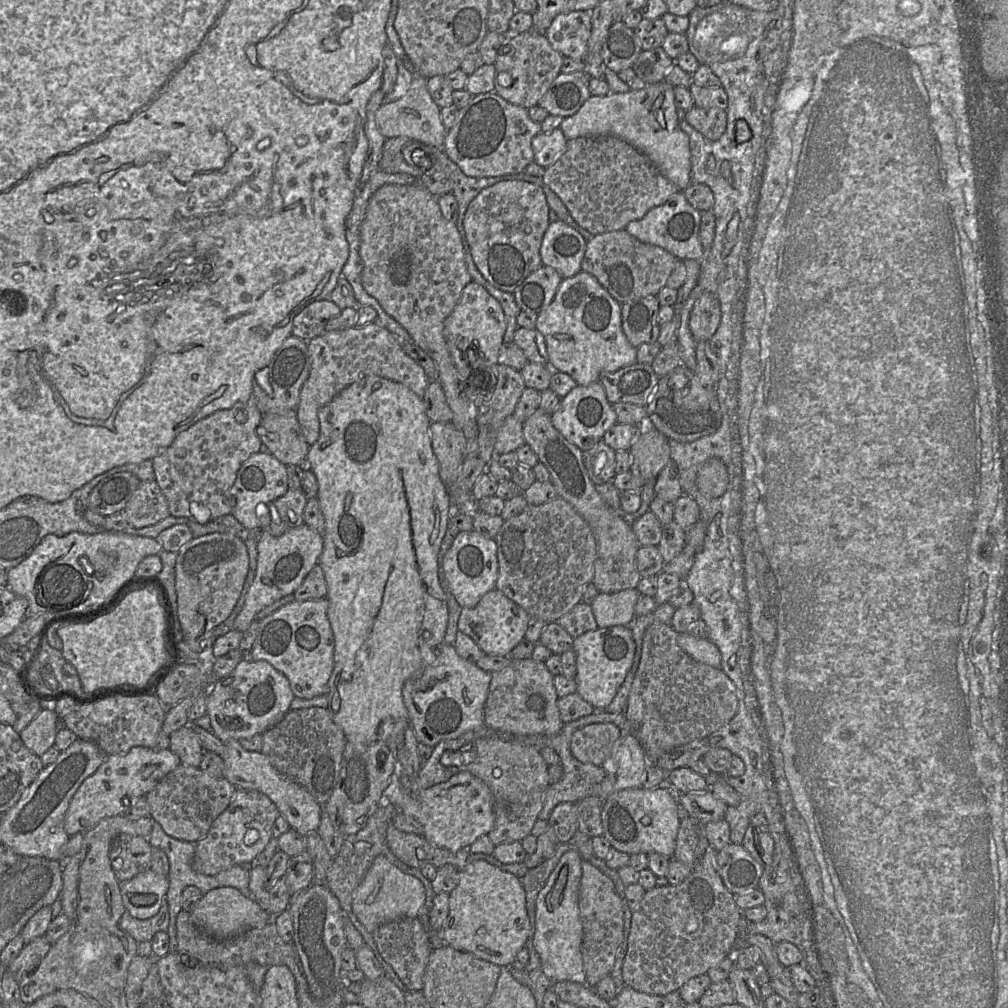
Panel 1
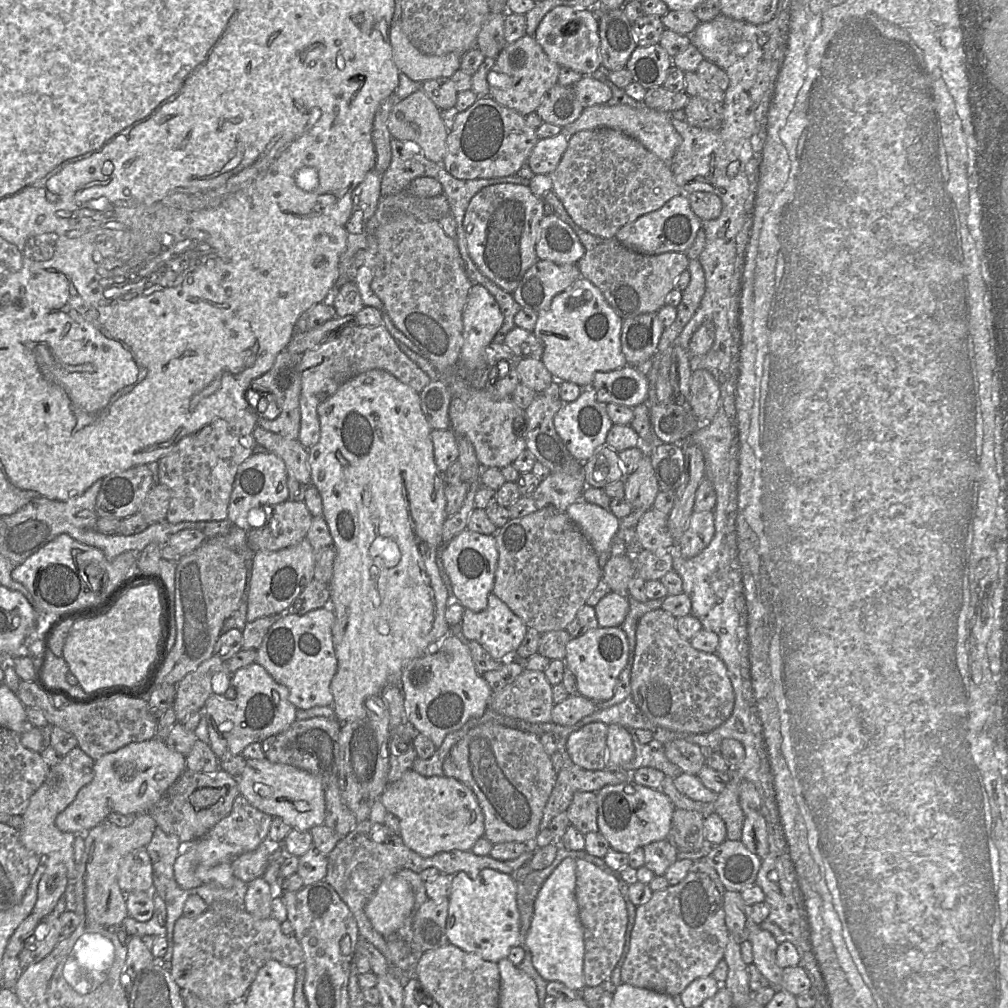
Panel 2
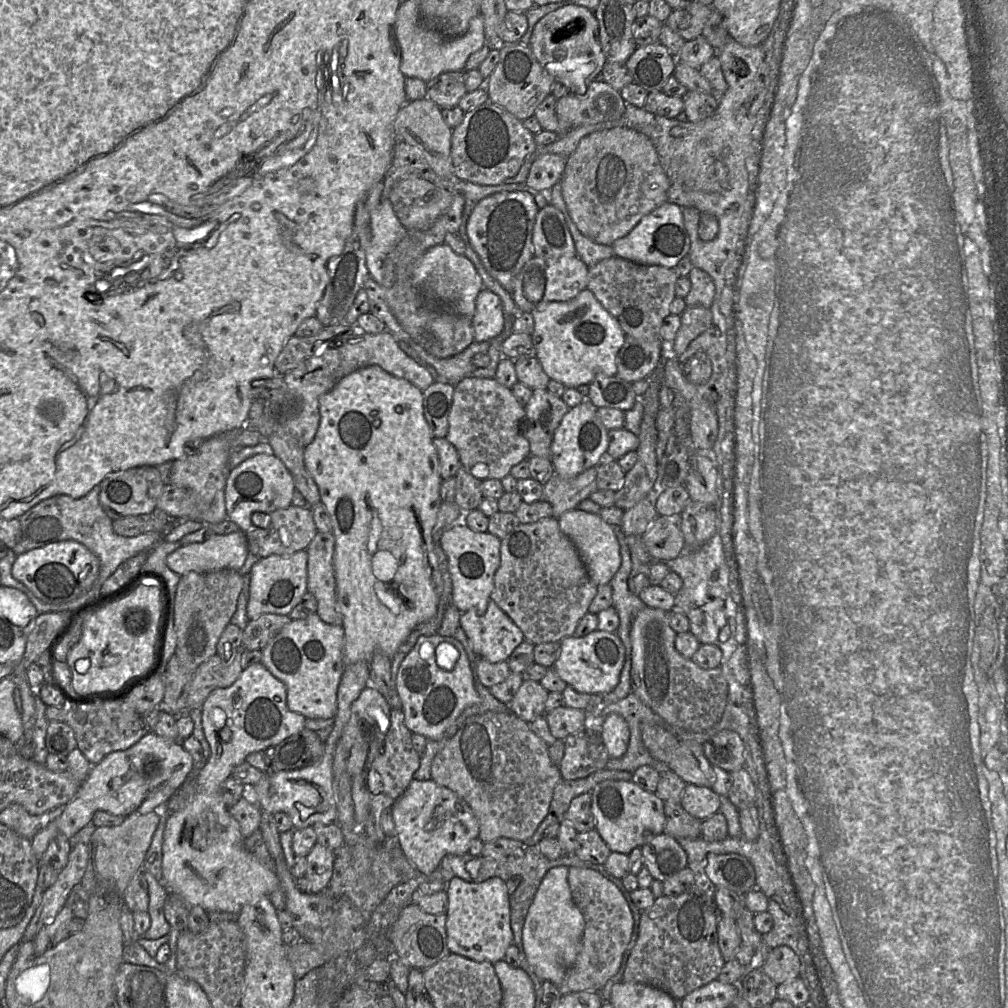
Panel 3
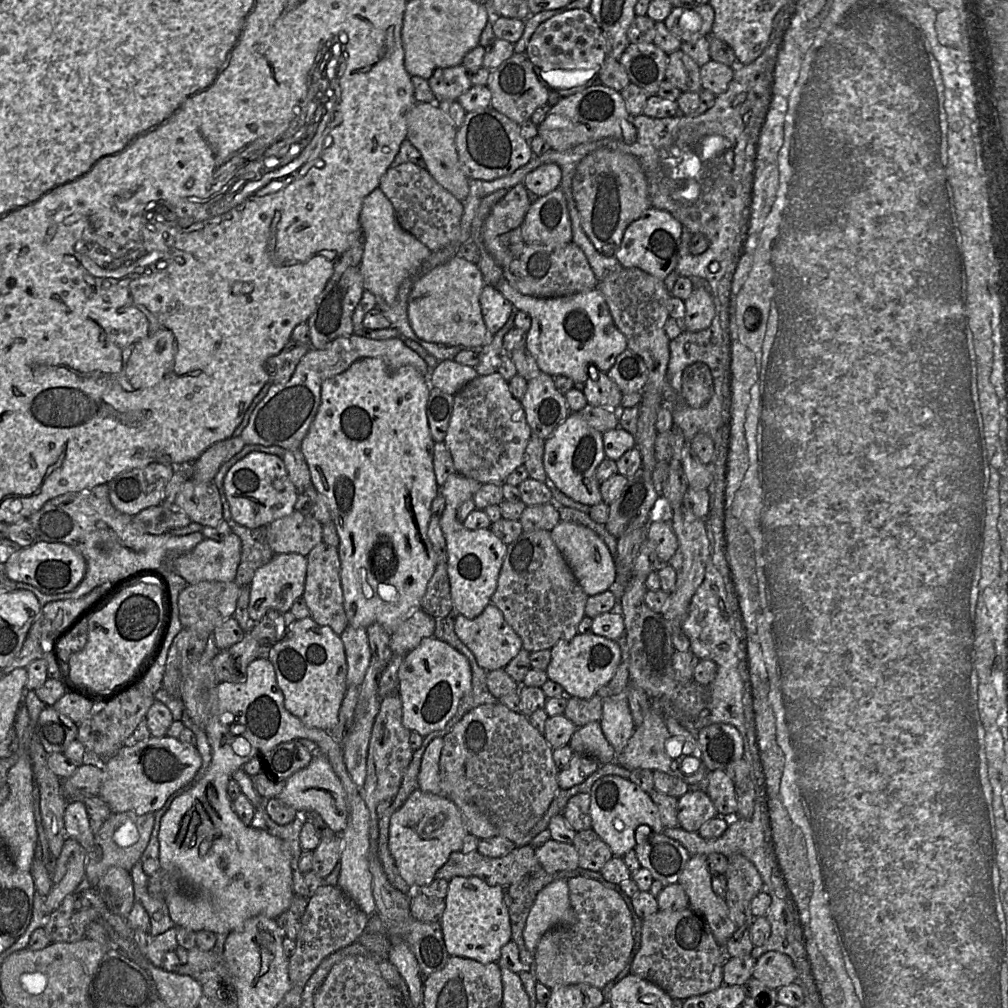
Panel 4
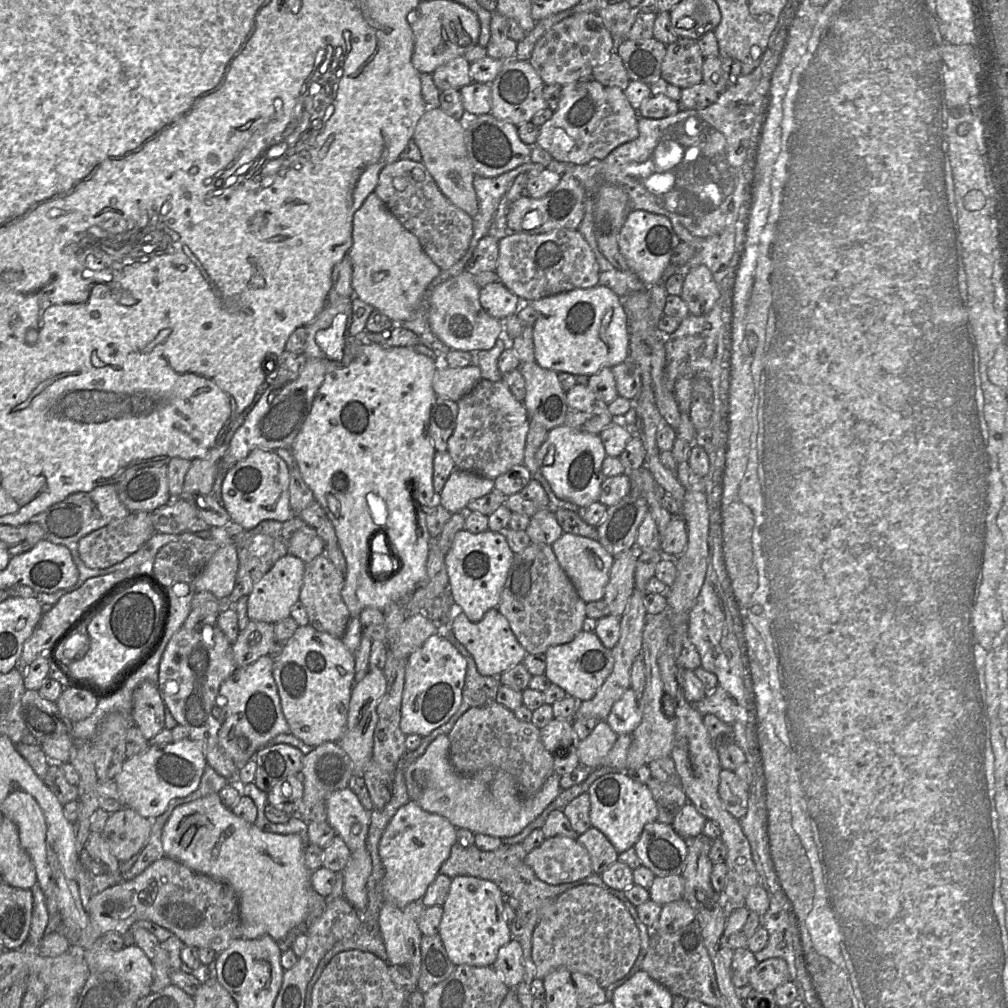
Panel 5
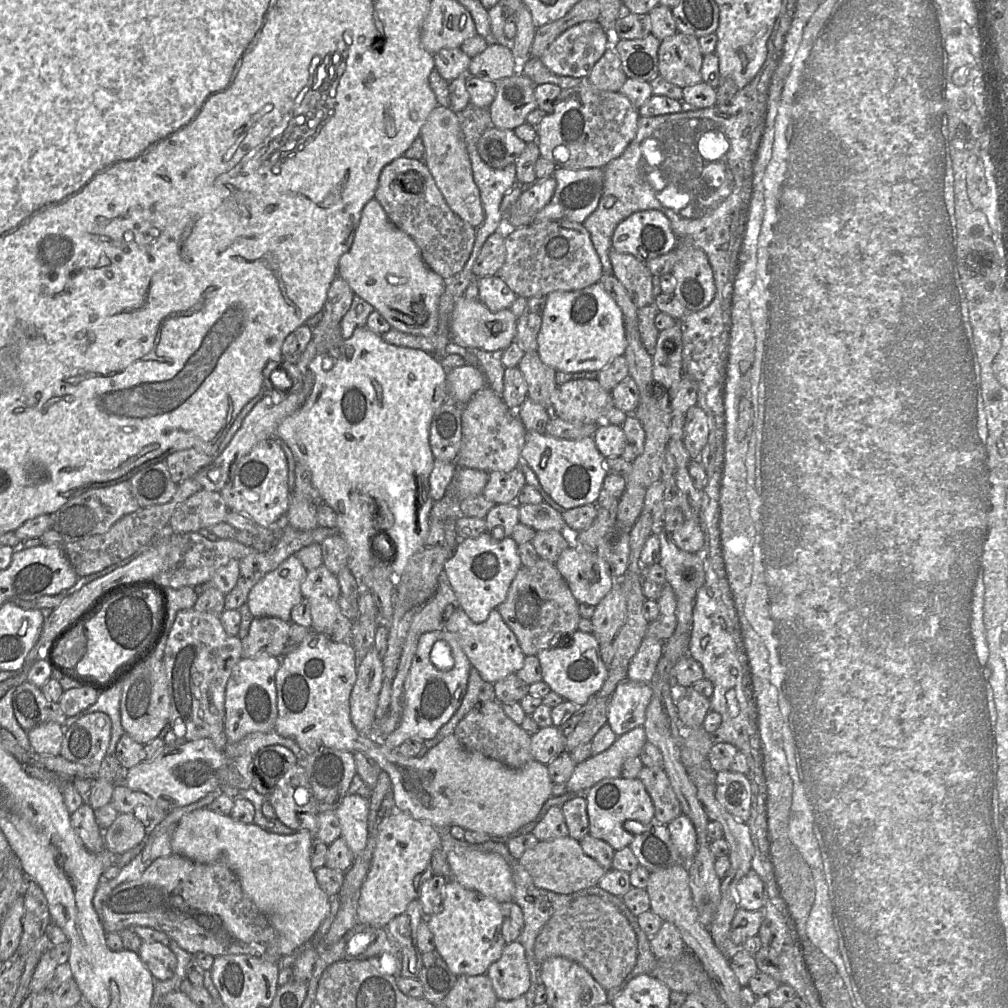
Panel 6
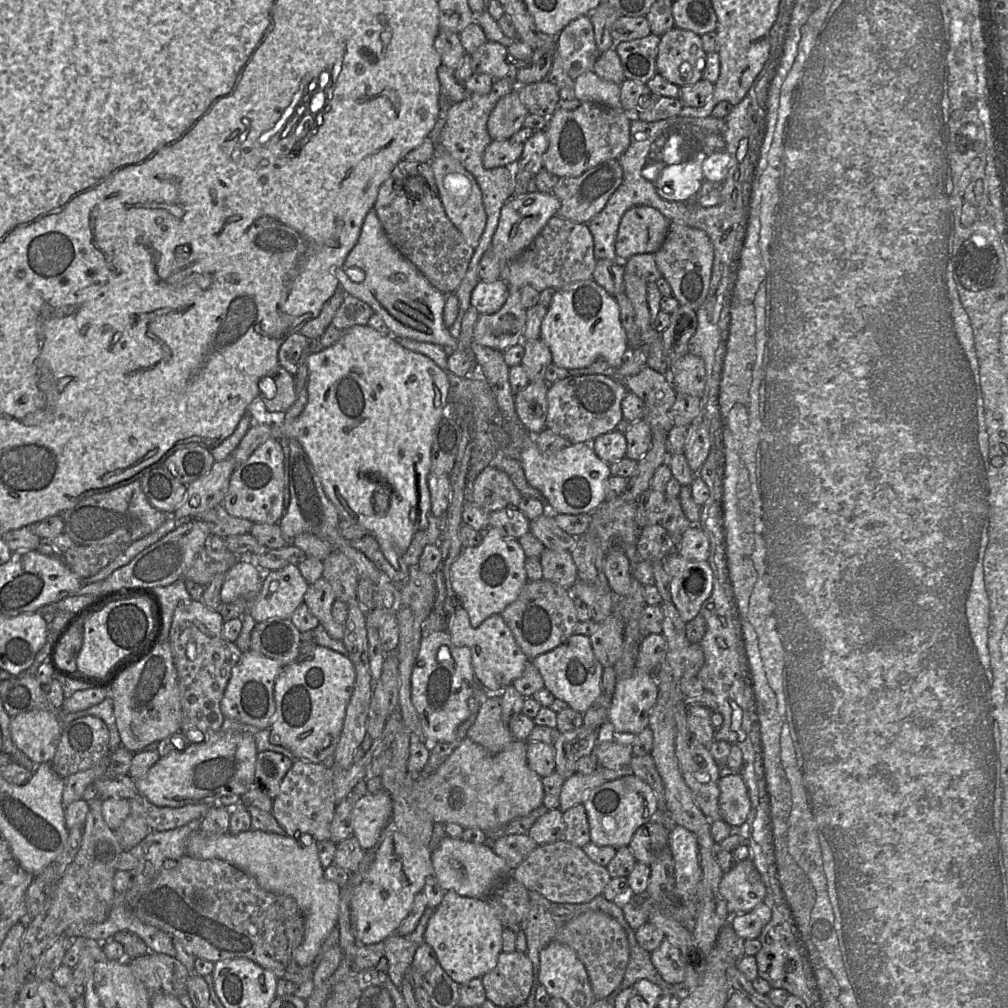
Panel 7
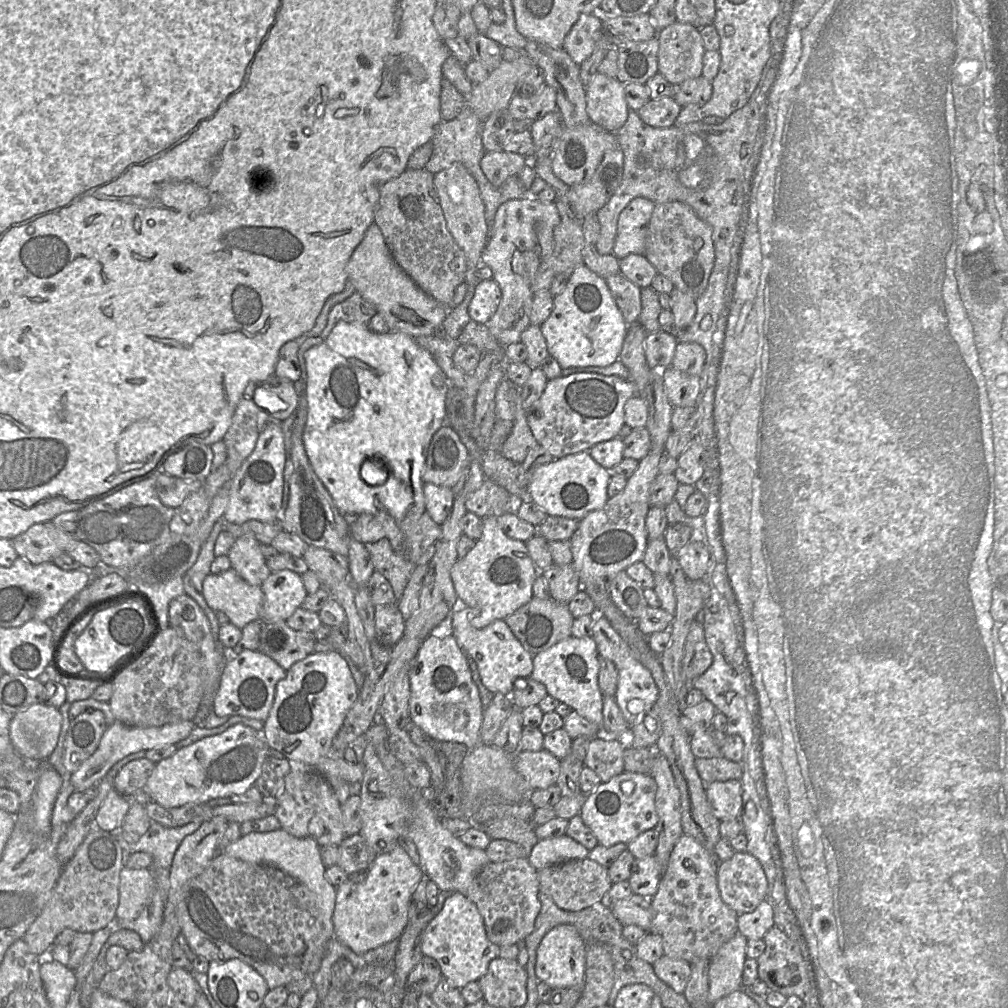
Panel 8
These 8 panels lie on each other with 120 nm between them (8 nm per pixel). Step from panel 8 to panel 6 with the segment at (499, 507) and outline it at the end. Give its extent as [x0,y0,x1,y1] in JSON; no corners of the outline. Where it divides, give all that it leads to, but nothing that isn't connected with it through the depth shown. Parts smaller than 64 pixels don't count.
[481,467,525,505]

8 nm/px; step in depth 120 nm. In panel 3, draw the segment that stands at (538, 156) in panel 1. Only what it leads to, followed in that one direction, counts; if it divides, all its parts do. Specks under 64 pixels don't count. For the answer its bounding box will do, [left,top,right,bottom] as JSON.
[526,154,567,191]

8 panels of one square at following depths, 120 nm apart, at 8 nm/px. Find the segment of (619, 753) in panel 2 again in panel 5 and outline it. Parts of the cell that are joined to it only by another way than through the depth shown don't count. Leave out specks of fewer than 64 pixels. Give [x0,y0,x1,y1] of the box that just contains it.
[606,688,642,736]

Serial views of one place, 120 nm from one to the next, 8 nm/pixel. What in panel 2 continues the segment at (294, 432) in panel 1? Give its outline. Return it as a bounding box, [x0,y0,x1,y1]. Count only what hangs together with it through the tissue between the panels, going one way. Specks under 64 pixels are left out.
[253,426,311,486]

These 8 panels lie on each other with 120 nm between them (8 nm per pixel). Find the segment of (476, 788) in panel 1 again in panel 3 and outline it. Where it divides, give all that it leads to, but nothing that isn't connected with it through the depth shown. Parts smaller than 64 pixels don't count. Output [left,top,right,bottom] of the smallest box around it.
[389,779,479,877]

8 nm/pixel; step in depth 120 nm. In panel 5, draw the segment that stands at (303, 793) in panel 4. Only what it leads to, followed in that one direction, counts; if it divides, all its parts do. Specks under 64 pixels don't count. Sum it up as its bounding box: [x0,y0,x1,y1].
[326,788,370,853]

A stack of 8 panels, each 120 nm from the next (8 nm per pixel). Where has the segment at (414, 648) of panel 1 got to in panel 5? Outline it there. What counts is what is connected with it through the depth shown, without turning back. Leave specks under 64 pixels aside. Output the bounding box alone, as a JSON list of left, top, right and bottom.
[290,343,439,617]

